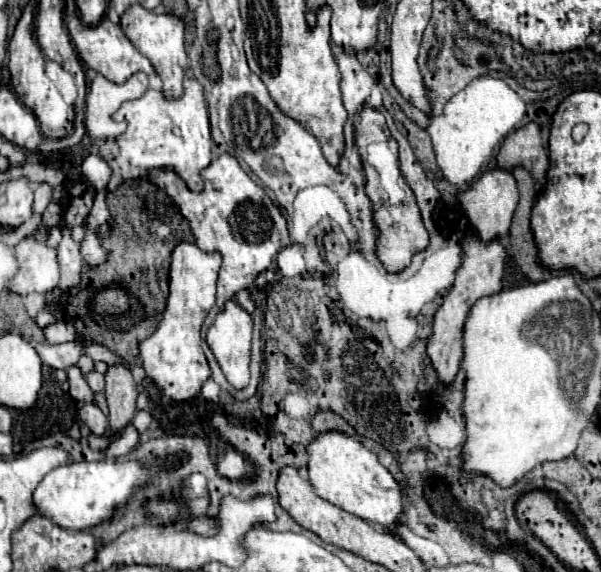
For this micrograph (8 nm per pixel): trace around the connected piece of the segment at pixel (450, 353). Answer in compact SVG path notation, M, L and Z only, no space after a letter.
M468 233L462 239L464 249L464 261L456 271L456 281L450 289L450 293L444 297L442 307L434 315L434 333L428 343L428 357L432 359L432 365L438 371L438 377L442 383L452 383L460 363L462 363L462 329L466 323L466 317L470 313L470 307L484 295L498 293L502 289L502 277L504 277L504 259L508 255L506 247L500 243L500 239L492 239L490 243L484 243L476 233Z

